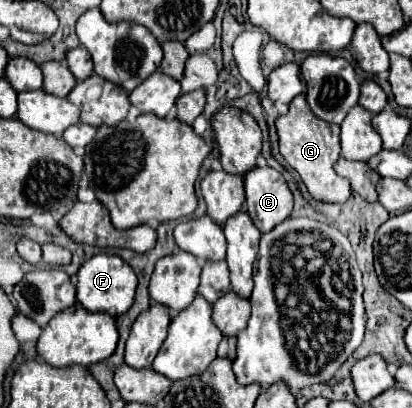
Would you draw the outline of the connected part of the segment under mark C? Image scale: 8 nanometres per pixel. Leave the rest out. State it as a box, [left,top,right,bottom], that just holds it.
[244,166,292,232]

